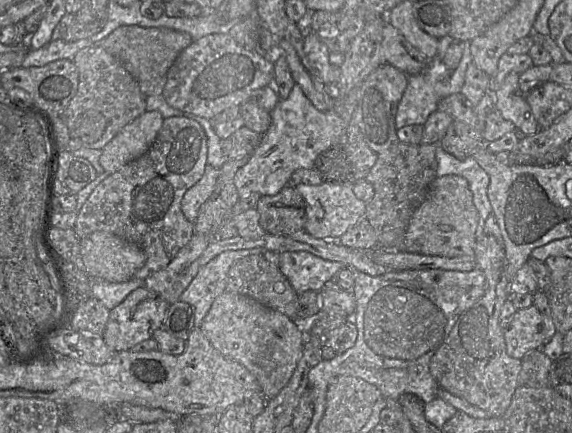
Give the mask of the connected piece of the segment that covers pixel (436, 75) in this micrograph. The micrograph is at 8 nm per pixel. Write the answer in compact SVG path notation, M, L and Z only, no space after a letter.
M446 35L439 40L436 56L428 61L425 69L417 75L409 76L408 85L398 104L396 114L396 128L418 124L424 125L429 115L438 110L438 104L441 99L454 93L461 92L465 82L467 67L472 63L472 54L470 51L470 42L461 42L463 54L458 66L455 69L449 69L443 62L443 57L448 47L455 41L451 36Z

